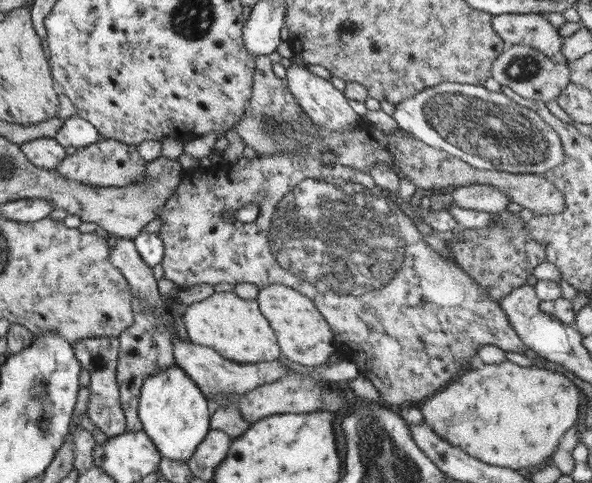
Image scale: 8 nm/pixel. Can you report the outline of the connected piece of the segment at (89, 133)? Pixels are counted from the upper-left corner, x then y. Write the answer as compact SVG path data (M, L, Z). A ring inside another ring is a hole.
M75 115L63 120L53 139L63 147L82 149L101 138L93 125Z

